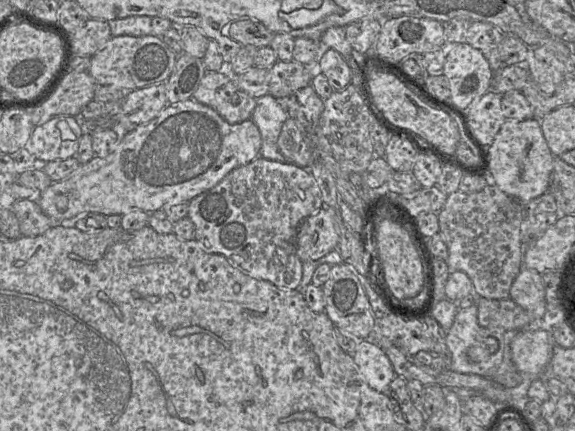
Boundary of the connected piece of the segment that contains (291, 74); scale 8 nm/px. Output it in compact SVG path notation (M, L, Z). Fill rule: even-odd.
M277 61L269 69L269 94L279 100L311 85L313 70L296 61Z

